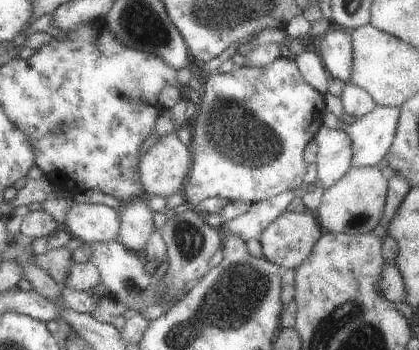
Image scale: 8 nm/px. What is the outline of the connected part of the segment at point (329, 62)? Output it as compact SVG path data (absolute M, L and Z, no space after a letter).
M326 30L316 41L315 53L327 75L349 83L351 70L351 37L344 31Z

